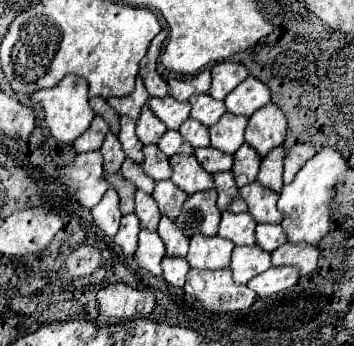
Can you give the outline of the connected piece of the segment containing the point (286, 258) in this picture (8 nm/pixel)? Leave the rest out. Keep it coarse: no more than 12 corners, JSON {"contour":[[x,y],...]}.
{"contour":[[286,242],[272,252],[274,266],[292,264],[310,274],[318,248]]}

